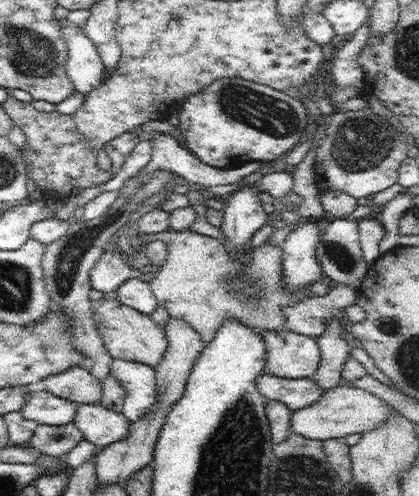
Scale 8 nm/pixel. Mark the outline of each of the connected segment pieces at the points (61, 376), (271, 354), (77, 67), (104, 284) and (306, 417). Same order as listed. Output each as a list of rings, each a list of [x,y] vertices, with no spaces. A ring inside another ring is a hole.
[[[74,365],[43,380],[46,390],[66,400],[83,404],[100,402],[103,386],[84,365]]]
[[[285,330],[262,331],[266,347],[265,368],[280,378],[312,378],[318,370],[321,352],[317,339]]]
[[[90,9],[70,11],[66,17],[68,23],[62,27],[68,53],[65,69],[75,90],[84,95],[98,88],[106,78],[95,42],[85,33],[85,24],[90,15]]]
[[[109,245],[101,254],[95,267],[90,272],[92,288],[104,294],[117,291],[126,280],[140,277],[138,270],[130,268],[117,245]]]
[[[348,384],[334,387],[323,392],[322,398],[291,413],[291,433],[296,432],[312,440],[339,439],[350,434],[363,433],[378,428],[388,422],[387,416],[391,411],[379,396]]]

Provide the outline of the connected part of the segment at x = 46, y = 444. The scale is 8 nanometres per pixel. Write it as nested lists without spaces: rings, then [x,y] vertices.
[[[74,422],[60,426],[39,425],[28,445],[39,453],[64,460],[80,440],[84,439],[83,432],[74,425]]]

